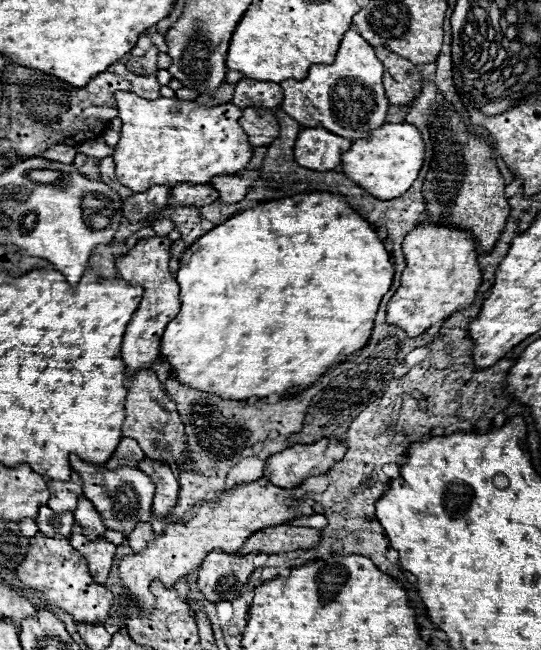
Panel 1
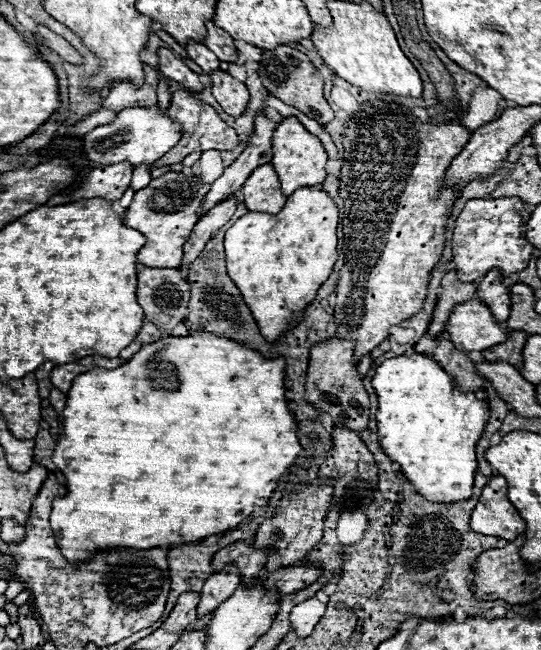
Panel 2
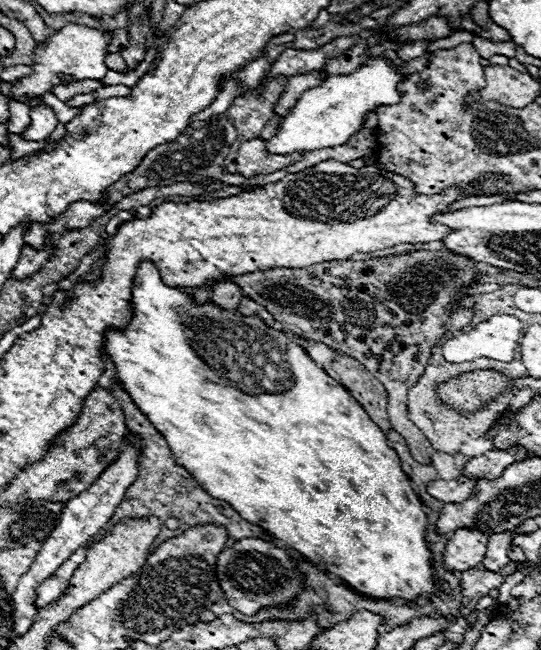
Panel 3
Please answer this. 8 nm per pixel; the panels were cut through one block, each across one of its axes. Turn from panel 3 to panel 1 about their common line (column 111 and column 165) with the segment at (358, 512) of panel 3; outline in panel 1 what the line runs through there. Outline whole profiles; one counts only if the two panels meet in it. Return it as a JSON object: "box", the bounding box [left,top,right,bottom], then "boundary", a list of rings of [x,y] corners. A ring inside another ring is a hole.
{"box":[162,192,394,400],"boundary":[[[304,192],[284,200],[264,202],[256,208],[250,208],[242,214],[228,218],[226,222],[214,226],[208,234],[200,236],[180,258],[180,270],[176,274],[176,282],[180,284],[182,308],[178,316],[166,326],[162,336],[162,358],[170,362],[172,374],[180,378],[180,382],[188,386],[196,386],[198,390],[212,390],[212,394],[220,394],[224,398],[248,400],[252,396],[266,398],[270,394],[290,394],[286,390],[302,388],[312,384],[320,374],[328,372],[328,368],[336,366],[342,356],[352,354],[368,344],[374,318],[378,312],[378,304],[382,296],[390,290],[394,278],[394,262],[390,252],[384,248],[372,224],[368,224],[356,210],[348,204],[348,198],[332,192]]]}

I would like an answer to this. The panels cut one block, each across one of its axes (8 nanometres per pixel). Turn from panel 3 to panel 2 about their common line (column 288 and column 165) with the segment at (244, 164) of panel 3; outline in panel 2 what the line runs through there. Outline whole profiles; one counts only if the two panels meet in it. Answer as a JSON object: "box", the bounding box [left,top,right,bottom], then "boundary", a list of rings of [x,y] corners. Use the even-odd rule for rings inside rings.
{"box":[156,88,238,166],"boundary":[[[182,88],[172,94],[172,104],[170,104],[170,108],[168,108],[168,116],[182,124],[184,134],[182,134],[180,142],[178,142],[168,154],[164,154],[164,158],[156,160],[156,166],[170,166],[170,164],[182,162],[182,160],[184,160],[188,154],[192,154],[192,152],[232,150],[232,148],[238,146],[238,136],[236,136],[234,128],[230,128],[224,120],[220,120],[220,116],[216,114],[216,110],[214,110],[210,104],[194,98],[190,92],[182,90]]]}

